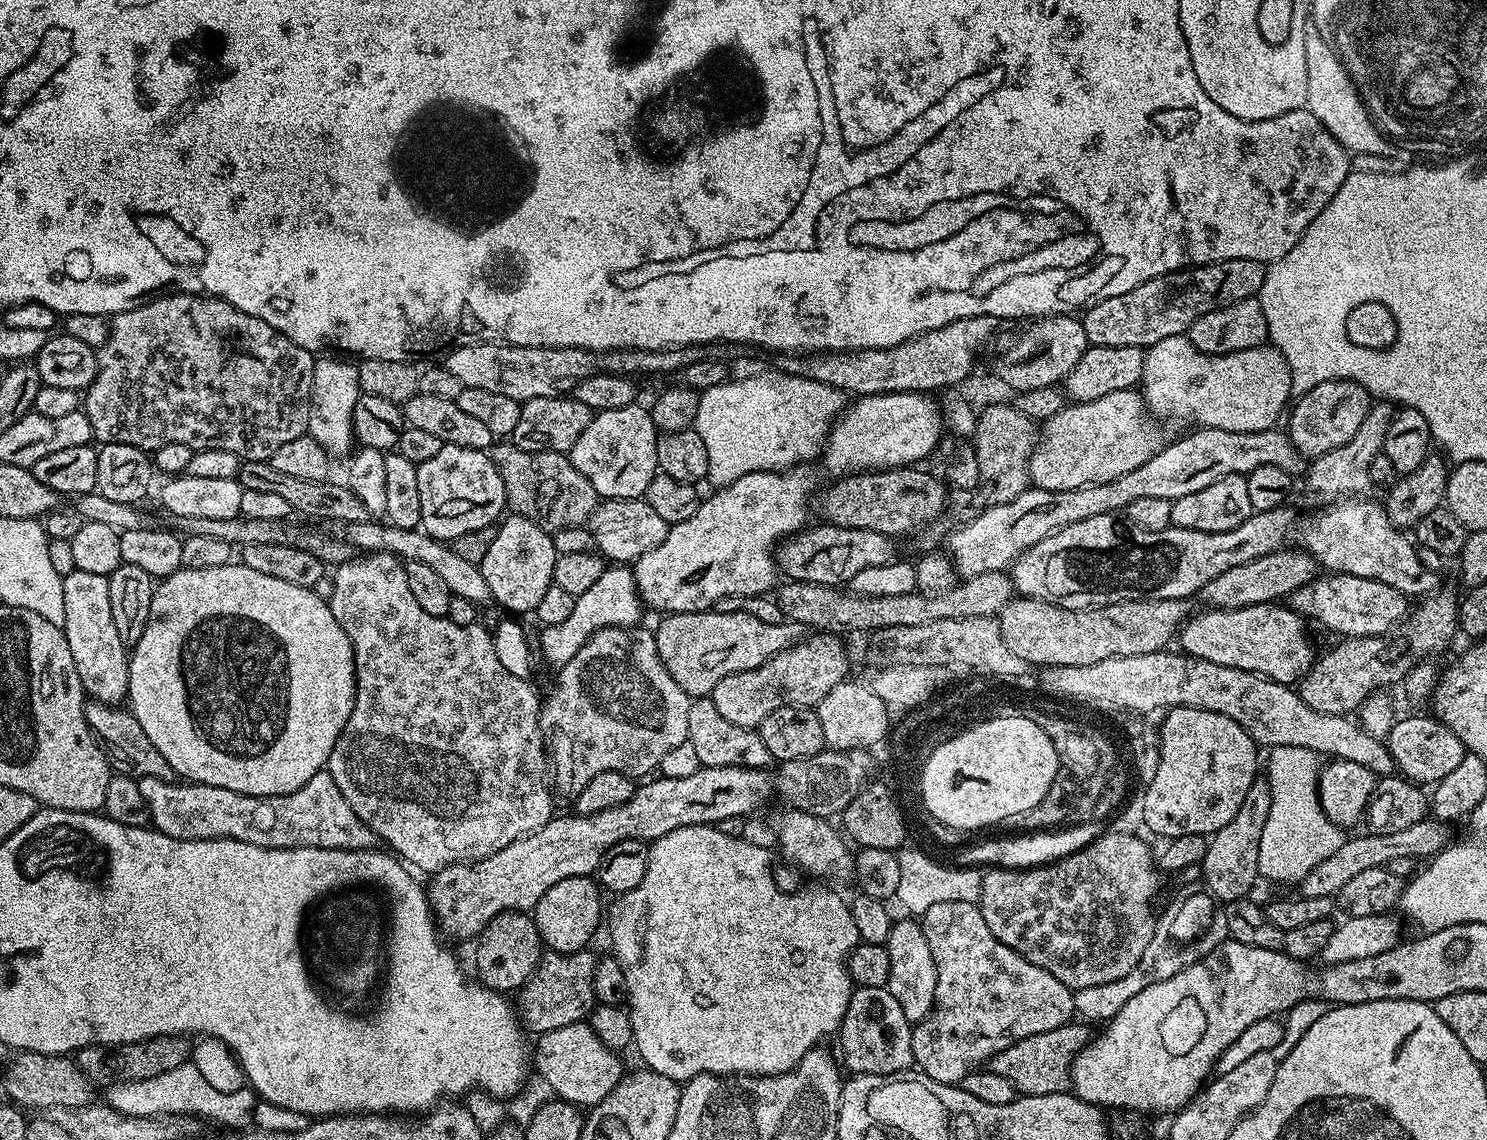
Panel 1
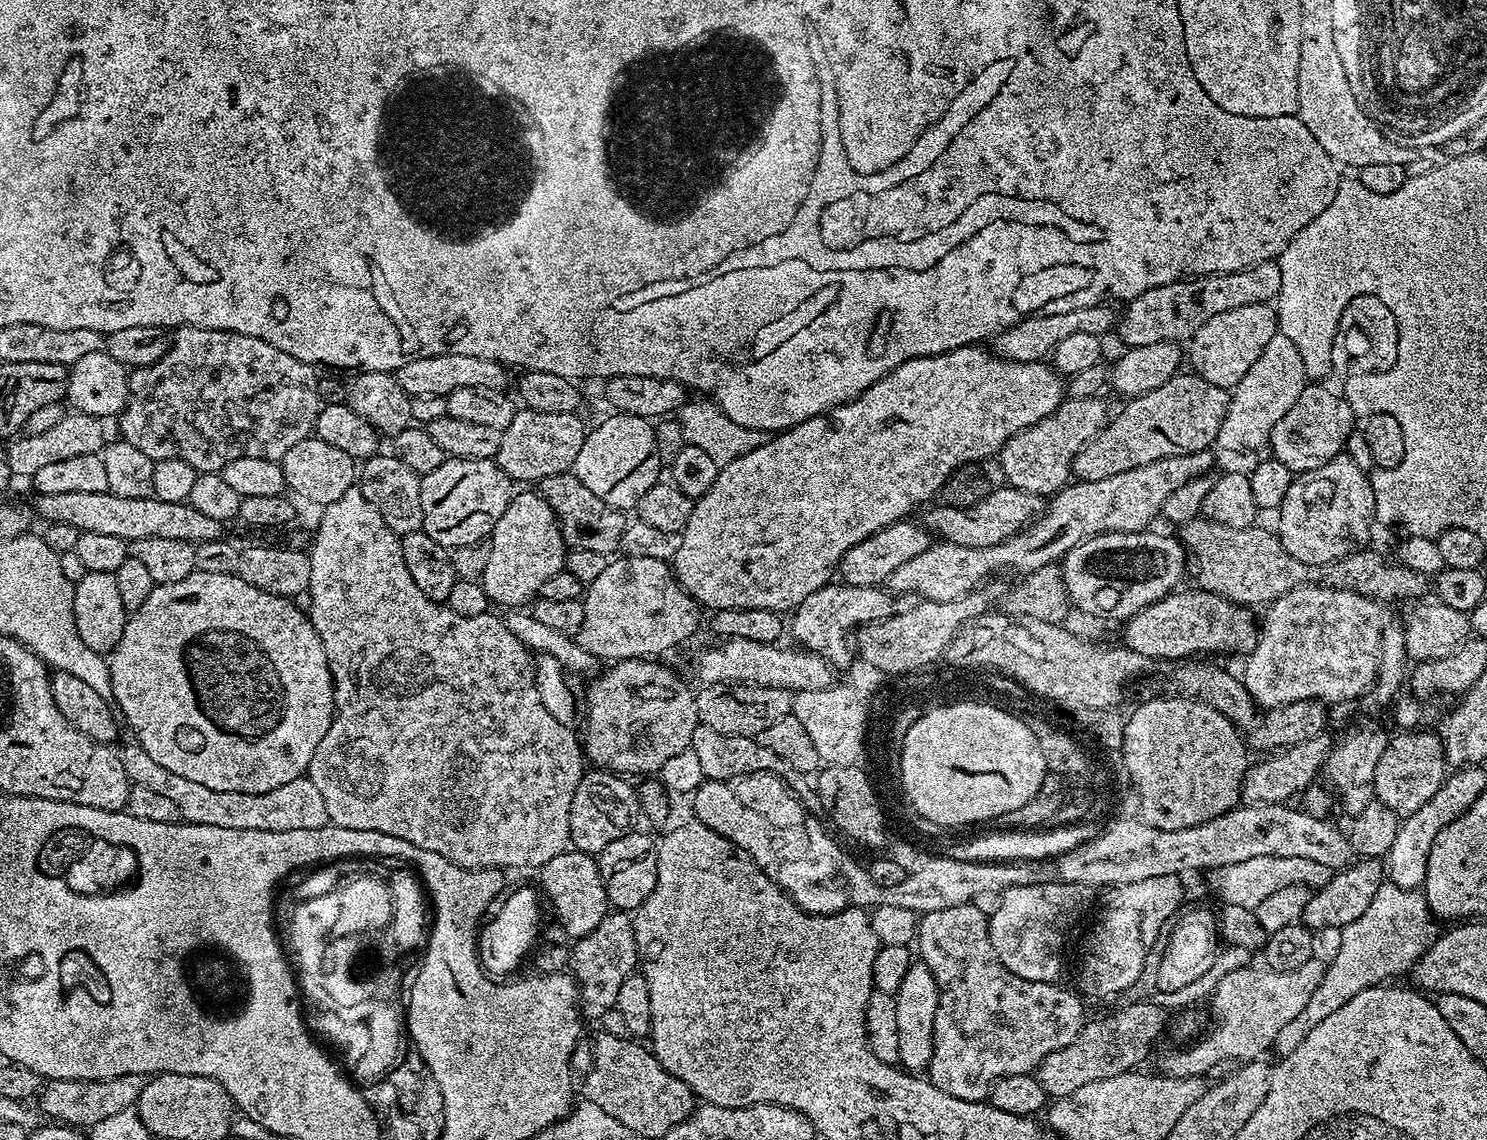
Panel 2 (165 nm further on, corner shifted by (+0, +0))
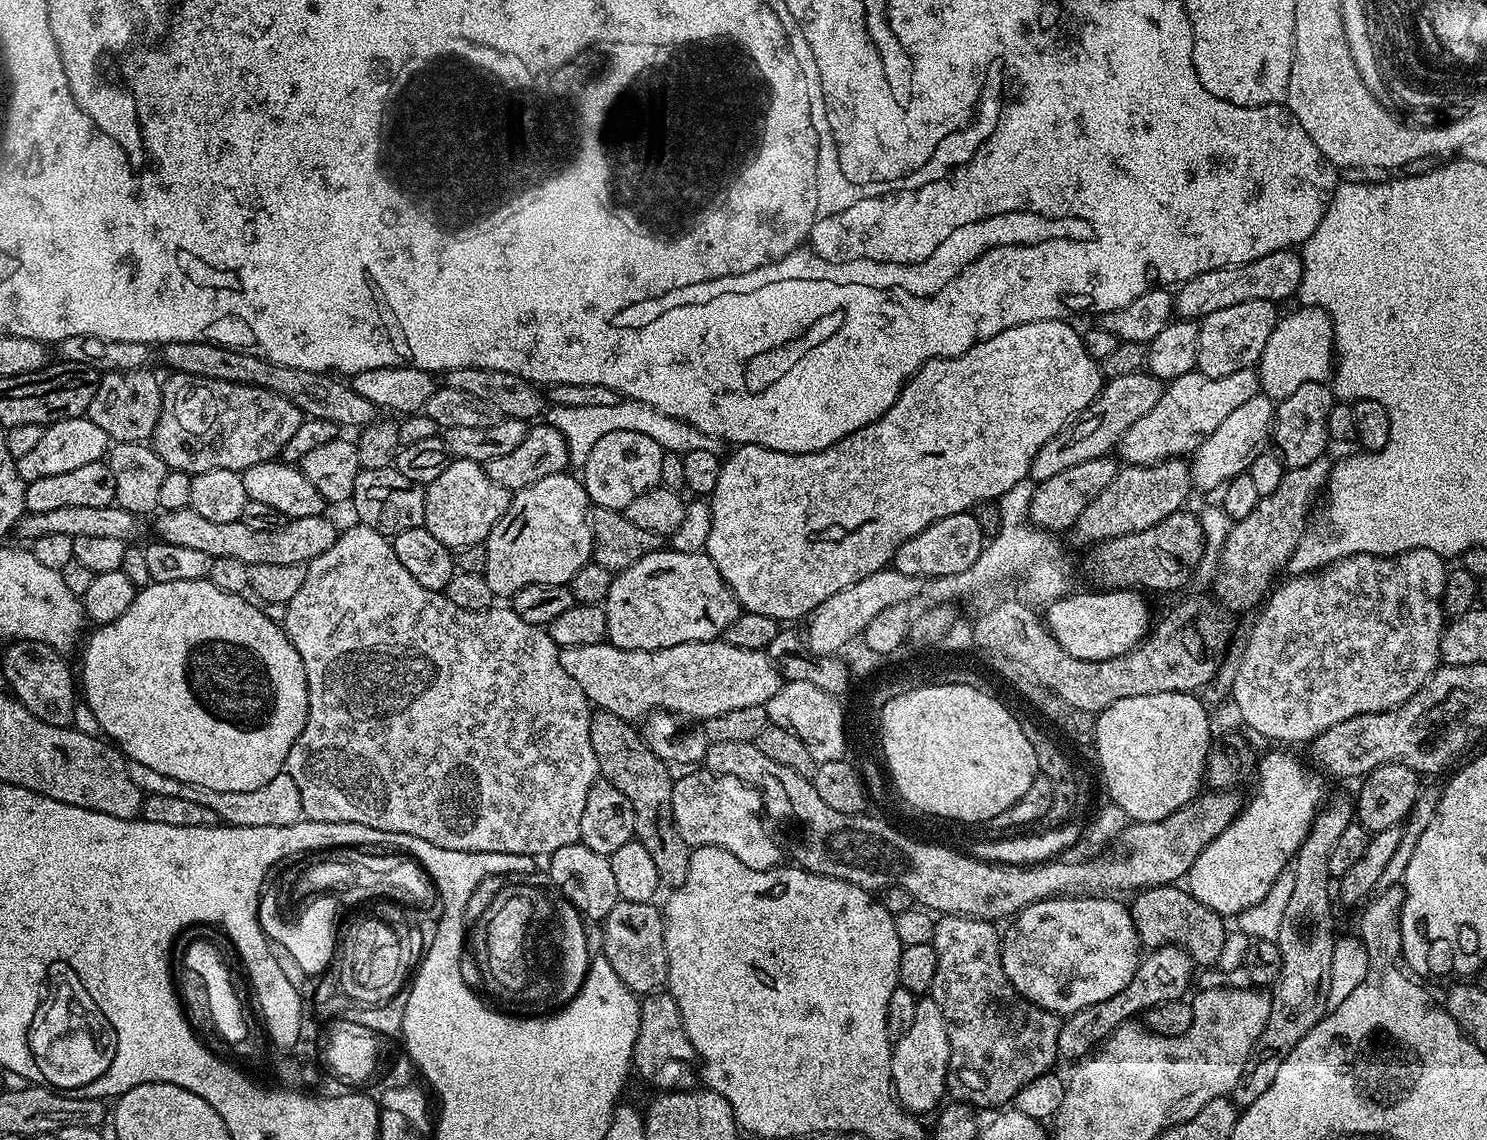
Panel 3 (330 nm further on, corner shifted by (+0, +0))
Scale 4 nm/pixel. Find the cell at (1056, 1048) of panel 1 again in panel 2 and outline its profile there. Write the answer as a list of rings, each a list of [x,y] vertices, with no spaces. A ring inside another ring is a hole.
[[[1151,999],[1140,1000],[1137,1004],[1128,1004],[1117,1010],[1105,1020],[1089,1019],[1079,1038],[1046,1058],[1036,1067],[1035,1078],[1042,1090],[1050,1098],[1059,1098],[1074,1094],[1089,1082],[1098,1082],[1102,1078],[1118,1078],[1118,1074],[1139,1069],[1148,1056],[1148,1051],[1160,1040],[1164,1032],[1165,1009],[1154,1004]]]

